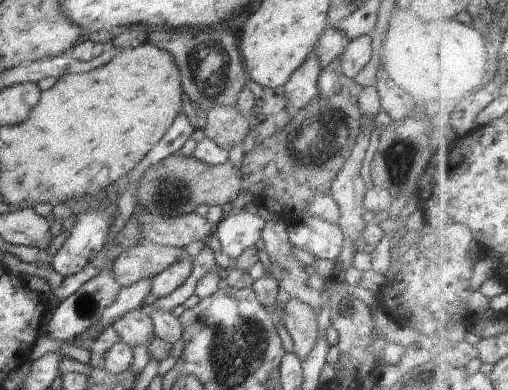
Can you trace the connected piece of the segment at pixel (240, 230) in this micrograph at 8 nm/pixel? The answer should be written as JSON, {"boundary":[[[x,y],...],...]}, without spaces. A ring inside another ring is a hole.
{"boundary":[[[242,211],[224,217],[214,229],[220,241],[221,252],[233,260],[238,259],[245,249],[260,241],[265,222],[258,214]]]}

